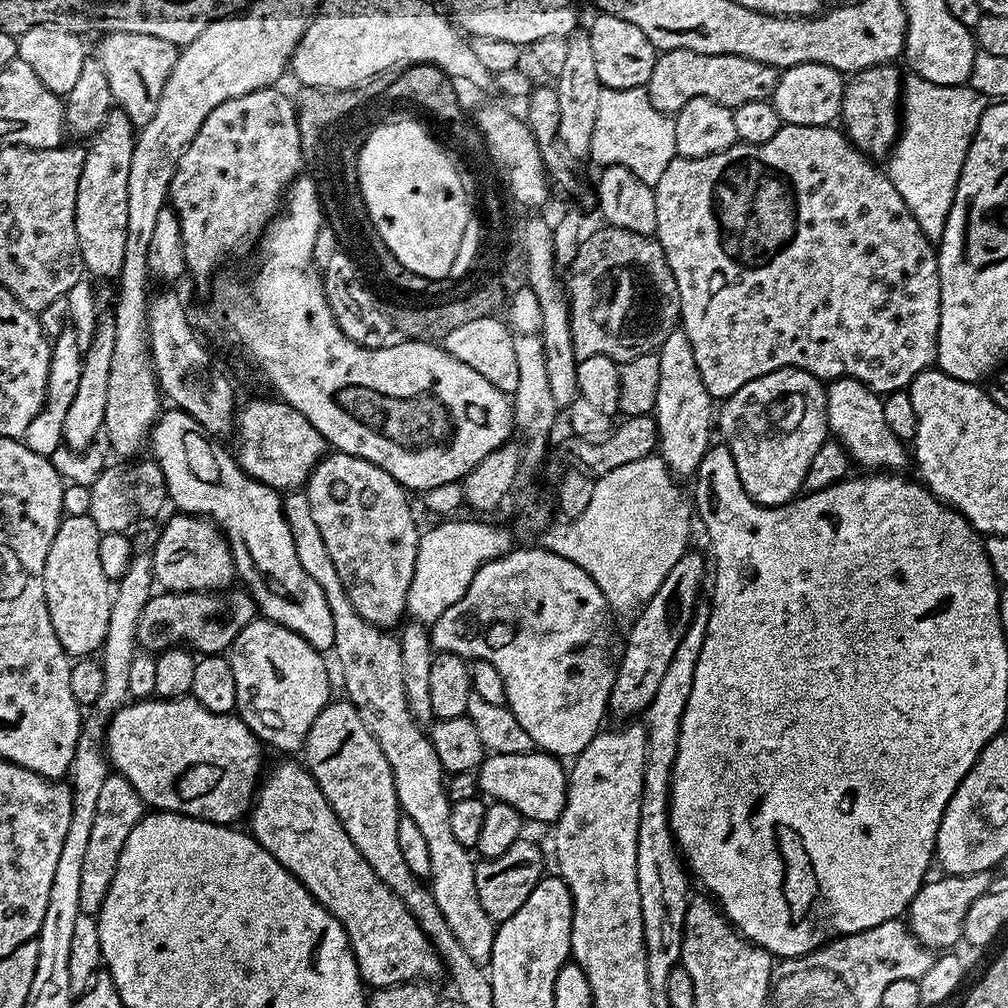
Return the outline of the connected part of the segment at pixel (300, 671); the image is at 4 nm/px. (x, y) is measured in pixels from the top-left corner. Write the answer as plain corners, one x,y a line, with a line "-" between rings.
263,618
251,620
240,631
238,638
234,638
226,655
230,662
230,670
234,670
234,686
238,690
236,712
240,721
255,734
261,745
268,747
269,744
280,752
288,752
284,754
299,753
304,747
306,734
310,734
310,726
314,726
314,718
318,718
320,711
330,702
325,657
294,630

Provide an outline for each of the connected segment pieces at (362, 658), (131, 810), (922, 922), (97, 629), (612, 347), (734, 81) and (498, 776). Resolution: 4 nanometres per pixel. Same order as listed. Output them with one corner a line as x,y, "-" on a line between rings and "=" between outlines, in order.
293,490
283,497
284,517
290,526
290,534
294,538
294,550
298,550
298,562
302,562
302,570
318,582
322,594
326,594
326,602
330,606
330,615
334,618
334,657
340,663
340,676
344,679
344,688
348,703
353,704
362,714
362,722
366,722
366,730
374,734
378,746
382,746
382,754
386,754
386,762
390,762
390,770
394,774
394,790
398,794
400,811
410,817
419,826
430,854
430,887
434,902
438,902
438,910
442,910
442,918
446,918
450,930
454,930
454,938
466,950
466,954
481,966
491,965
492,951
497,925
482,910
482,902
478,902
478,886
476,885
477,861
472,860
473,853
462,846
454,838
450,827
450,810
452,801
448,799
446,773
442,762
438,762
438,754
434,754
432,737
422,729
421,721
412,716
407,702
405,683
402,682
402,650
399,639
391,631
374,626
354,610
350,598
346,598
346,590
342,586
342,578
338,578
338,570
334,570
334,562
330,562
330,553
326,550
326,542
322,542
322,534
318,534
318,526
314,522
310,510
310,498
307,491
=
109,774
102,791
98,794
98,806
94,810
94,827
90,830
86,859
82,861
82,883
78,902
83,915
96,916
99,913
106,898
106,890
110,890
114,870
118,866
118,854
122,854
122,846
126,846
130,830
134,830
134,826
138,826
145,815
146,805
134,790
134,786
130,786
127,778
119,774
=
979,872
969,876
941,875
941,880
929,879
913,898
906,913
906,923
921,941
932,950
952,950
964,936
964,923
970,906
993,887
991,875
=
68,514
61,519
58,534
54,534
54,542
50,542
50,550
46,554
44,571
46,606
50,614
50,622
54,622
58,642
62,642
64,651
72,658
88,658
99,653
104,647
106,630
110,626
113,589
110,587
105,571
102,570
102,559
99,553
101,537
98,526
94,526
94,522
86,514
80,514
80,516
=
611,226
583,237
566,276
566,299
570,314
570,338
577,357
609,356
623,362
638,354
656,352
662,342
677,329
678,301
674,274
664,257
660,241
652,236
634,234
=
670,50
660,52
654,62
654,70
650,70
646,89
650,102
660,112
675,114
690,102
690,98
710,98
722,106
733,109
742,106
742,102
758,102
767,100
776,89
777,69
768,64
754,62
754,58
742,58
734,54
698,54
694,50
=
539,750
526,754
488,754
478,769
478,788
489,801
514,806
525,821
537,820
552,826
568,797
568,772
560,764
563,763
557,757

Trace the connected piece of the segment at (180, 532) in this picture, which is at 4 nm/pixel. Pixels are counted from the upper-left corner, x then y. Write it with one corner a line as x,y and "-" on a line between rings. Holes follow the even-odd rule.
172,514
156,545
150,549
155,583
165,592
211,592
233,583
236,568
223,532
210,520
187,514
-
229,583
229,584
228,584
-
161,584
161,585
160,585

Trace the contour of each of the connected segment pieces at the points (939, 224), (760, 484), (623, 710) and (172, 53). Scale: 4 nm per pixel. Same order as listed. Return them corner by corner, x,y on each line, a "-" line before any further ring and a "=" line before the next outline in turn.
909,75
903,81
902,127
887,157
886,171
888,177
894,182
894,190
902,194
902,202
906,202
910,214
914,214
914,222
922,226
922,234
926,234
928,240
938,242
946,230
946,218
954,202
958,178
962,174
962,166
966,162
970,142
989,103
988,97
968,84
938,86
934,82
926,82
926,78
914,75
=
779,368
770,374
762,374
762,378
754,378
754,382
746,382
742,390
738,390
734,395
723,401
718,408
718,432
721,432
723,443
727,444
730,454
734,458
736,467
736,477
742,482
744,492
755,504
764,504
767,508
776,508
779,504
787,504
804,488
806,470
810,470
810,461
814,454
818,454
818,446
822,446
824,441
829,439
828,415
826,414
826,398
828,397
825,385
814,374
810,374
801,368
=
689,550
684,553
682,558
678,558
678,562
674,562
674,567
671,568
670,574
666,574
666,578
662,578
662,586
658,586
658,590
656,593
648,599
647,602
644,603
643,608
639,609
635,613
634,619
636,621
633,622
632,625
628,628
628,637
624,640
624,653
619,653
618,663
616,664
616,677
614,678
613,688
610,690
609,700
608,700
608,711
614,717
616,716
632,716
628,718
636,718
639,714
647,713
648,707
650,706
650,702
654,698
654,694
658,694
658,686
662,686
662,677
666,674
666,669
670,666
670,658
674,658
674,650
678,650
678,642
682,637
686,634
686,630
690,626
690,622
692,621
692,616
696,613
698,607
698,601
696,599
700,596
700,575
704,572
704,560
699,556
695,550
=
106,32
99,40
94,56
106,74
106,82
110,82
113,105
128,115
133,126
143,126
154,118
154,110
158,110
162,86
166,86
166,78
170,78
170,70
174,70
177,45
162,42
162,38
153,38
151,34
125,32

